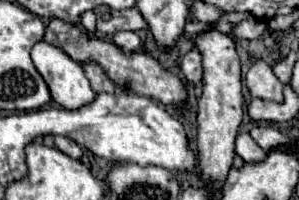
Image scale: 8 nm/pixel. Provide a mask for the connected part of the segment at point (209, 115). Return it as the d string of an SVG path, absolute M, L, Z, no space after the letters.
M209 26L195 38L195 48L203 62L203 94L197 104L197 154L199 174L209 182L223 182L233 164L235 136L243 118L243 94L241 94L241 64L235 42L229 34Z

